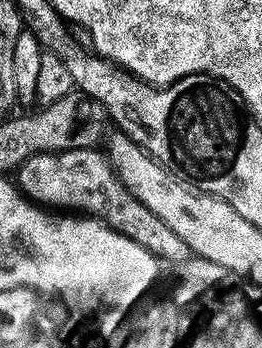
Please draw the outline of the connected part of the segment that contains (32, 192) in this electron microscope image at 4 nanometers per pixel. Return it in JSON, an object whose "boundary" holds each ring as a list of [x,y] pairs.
{"boundary":[[[97,148],[36,153],[18,166],[16,184],[25,196],[43,207],[77,211],[105,221],[117,233],[131,237],[163,262],[177,263],[192,255],[188,243],[181,241],[168,227],[168,223],[164,223],[164,219],[154,215],[140,199],[136,199],[122,186],[109,160]]]}

